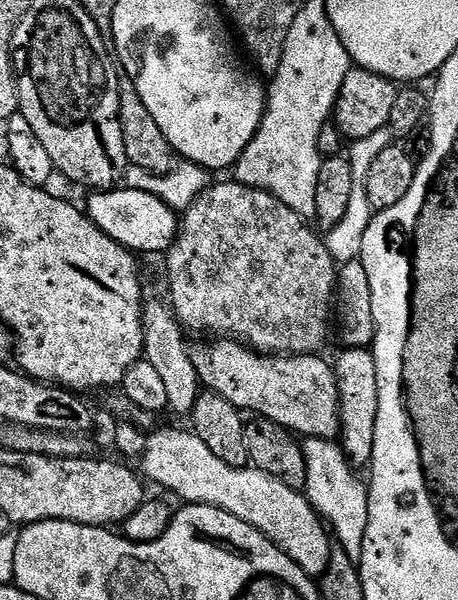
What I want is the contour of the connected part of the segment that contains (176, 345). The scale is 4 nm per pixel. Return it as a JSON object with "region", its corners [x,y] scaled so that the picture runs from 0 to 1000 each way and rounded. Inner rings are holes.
{"region":[[[325,498],[314,502],[308,515],[308,542],[317,572],[312,597],[330,603],[330,610],[338,610],[347,632],[356,635],[365,650],[367,685],[386,693],[410,695],[434,658],[434,628],[424,595],[413,595],[413,587],[404,582],[404,567],[395,562],[397,542],[367,505],[349,507],[343,500]]]}

